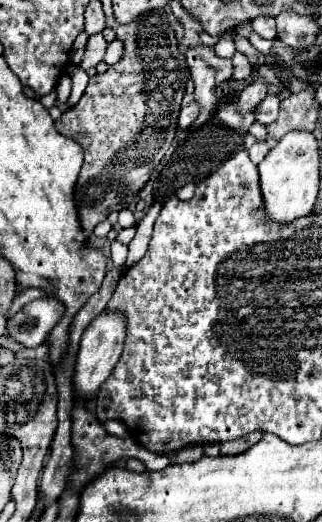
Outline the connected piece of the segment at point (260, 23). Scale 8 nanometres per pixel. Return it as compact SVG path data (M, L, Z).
M257 17L251 21L253 31L263 39L275 39L275 19L273 17Z

